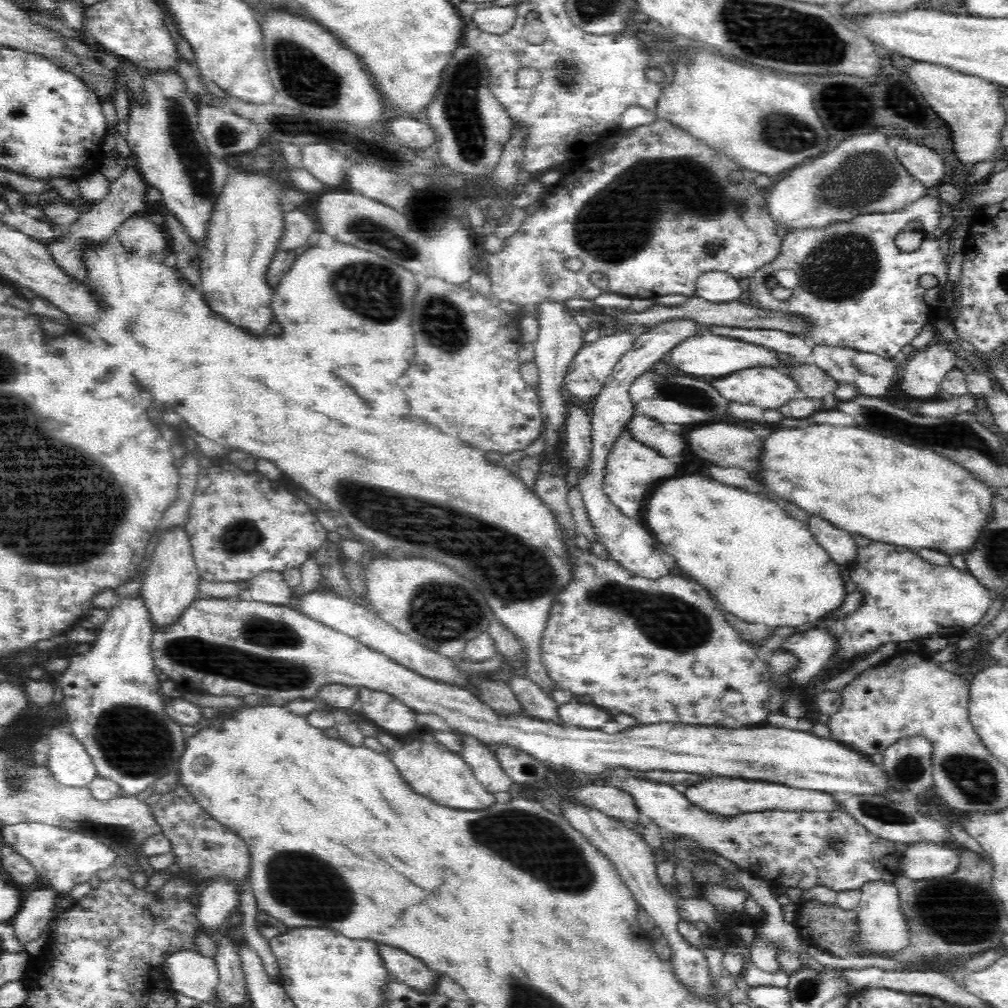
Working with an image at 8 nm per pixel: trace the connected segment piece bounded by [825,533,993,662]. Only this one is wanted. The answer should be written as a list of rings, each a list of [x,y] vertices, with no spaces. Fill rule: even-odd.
[[[852,533],[852,537],[856,539],[856,558],[850,566],[850,578],[856,584],[855,590],[867,597],[860,608],[825,626],[836,641],[835,651],[840,640],[836,662],[868,656],[888,640],[902,644],[902,640],[923,640],[930,634],[962,636],[964,630],[980,622],[992,604],[991,591],[968,570],[932,564],[914,550],[898,552],[892,543],[875,541],[858,533]]]

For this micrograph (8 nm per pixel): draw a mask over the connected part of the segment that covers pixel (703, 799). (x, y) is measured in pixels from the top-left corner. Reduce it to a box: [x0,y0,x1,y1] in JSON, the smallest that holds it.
[684,777,840,815]

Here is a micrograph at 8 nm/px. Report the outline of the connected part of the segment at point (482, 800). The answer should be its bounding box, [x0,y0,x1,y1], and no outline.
[390,742,494,810]

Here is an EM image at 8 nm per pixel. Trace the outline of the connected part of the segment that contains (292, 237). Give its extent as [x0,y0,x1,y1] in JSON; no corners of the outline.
[278,209,316,251]

